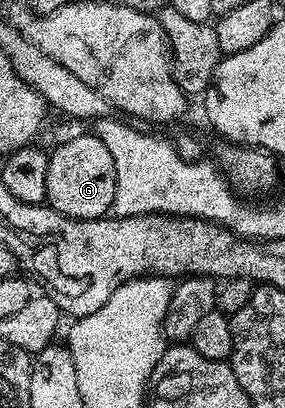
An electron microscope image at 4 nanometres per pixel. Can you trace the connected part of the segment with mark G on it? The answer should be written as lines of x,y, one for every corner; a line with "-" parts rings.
95,135
72,137
69,141
62,142
56,150
51,150
46,171
46,195
48,196
47,204
54,211
75,221
96,221
112,208
115,182
114,159
111,158
110,151
106,151
106,145
100,141
99,137

